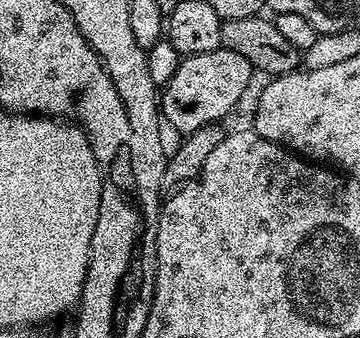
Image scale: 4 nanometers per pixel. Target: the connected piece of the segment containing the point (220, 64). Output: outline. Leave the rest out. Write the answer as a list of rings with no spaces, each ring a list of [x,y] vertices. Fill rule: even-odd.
[[[222,47],[205,51],[201,55],[183,57],[173,79],[161,89],[161,117],[179,132],[186,135],[206,125],[222,122],[223,116],[243,97],[251,85],[253,70],[245,55]]]

